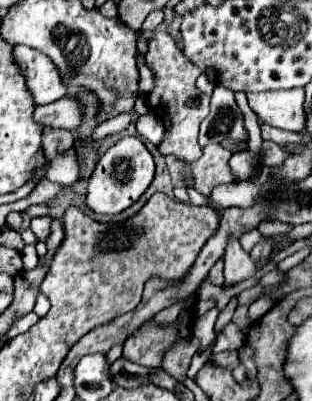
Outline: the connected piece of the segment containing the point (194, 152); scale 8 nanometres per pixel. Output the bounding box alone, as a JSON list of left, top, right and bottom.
[144,29,210,163]

